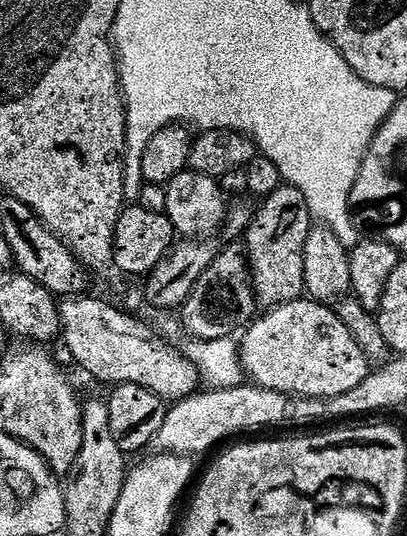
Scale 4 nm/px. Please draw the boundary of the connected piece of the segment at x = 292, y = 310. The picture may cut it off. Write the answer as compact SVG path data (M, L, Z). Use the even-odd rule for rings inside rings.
M311 298L291 300L277 308L267 309L265 316L253 319L243 333L244 341L240 344L240 364L249 381L257 388L278 390L291 396L303 396L309 400L329 400L346 390L354 390L358 382L367 378L370 361L359 349L354 337L346 326L336 317L335 311L327 303Z

